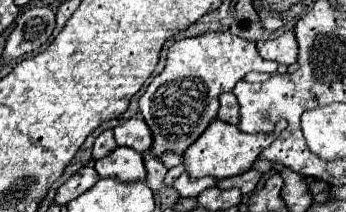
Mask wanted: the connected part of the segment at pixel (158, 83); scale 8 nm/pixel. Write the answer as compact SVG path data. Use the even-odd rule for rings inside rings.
M206 31L196 37L174 41L168 49L164 71L152 79L146 93L140 97L140 113L154 135L152 153L160 157L164 151L172 149L182 155L216 117L218 97L222 93L232 91L250 71L276 73L276 69L278 63L262 59L252 41L228 31Z

